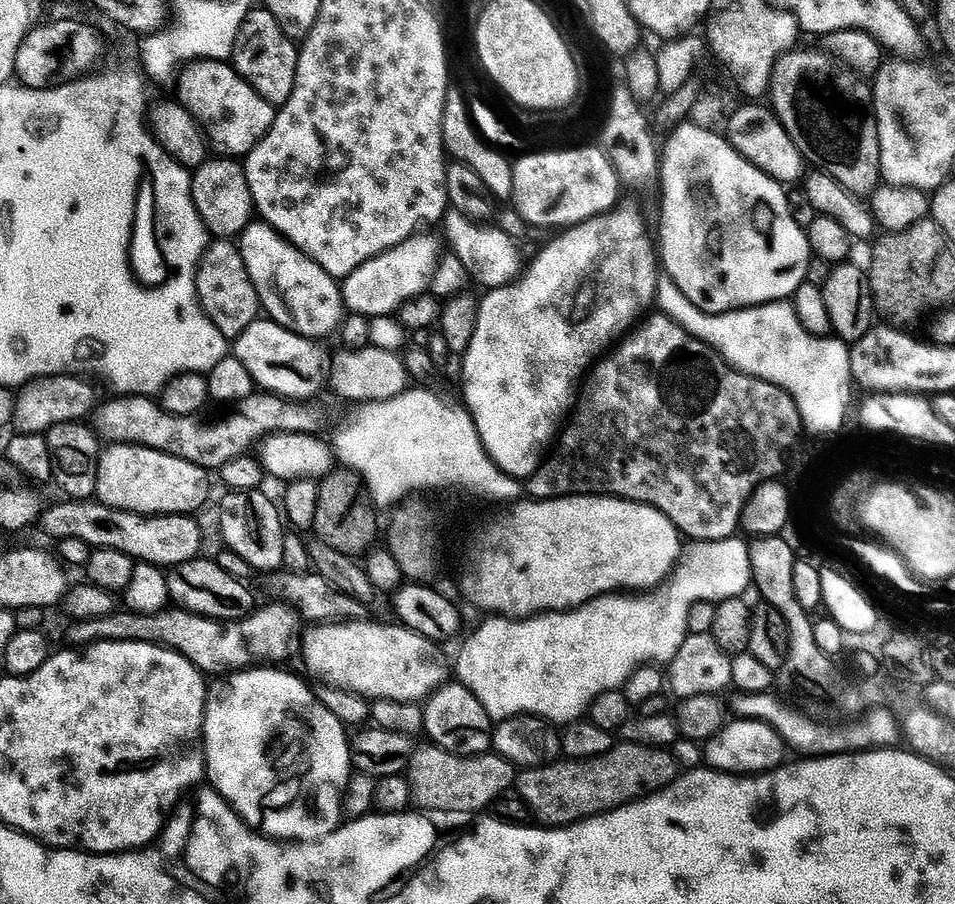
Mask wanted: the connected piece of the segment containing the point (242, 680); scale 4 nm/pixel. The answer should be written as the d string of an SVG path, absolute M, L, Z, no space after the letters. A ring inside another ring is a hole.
M253 666L243 672L238 672L229 675L227 678L220 678L215 681L208 689L208 705L204 711L204 758L206 761L206 780L209 785L222 797L225 802L230 805L236 813L240 815L240 819L248 825L249 828L254 832L260 833L261 836L268 837L269 840L279 840L281 842L295 842L297 844L305 844L306 842L314 842L315 840L321 840L326 838L330 833L336 831L337 828L341 827L342 821L345 819L344 814L344 796L348 790L348 782L352 779L354 775L354 769L352 766L352 746L350 743L350 732L349 729L344 725L342 721L339 720L334 714L330 714L330 710L326 710L326 706L322 706L322 702L317 698L315 691L310 687L307 688L302 681L296 676L291 676L288 672L280 672L284 670L277 670L272 666Z

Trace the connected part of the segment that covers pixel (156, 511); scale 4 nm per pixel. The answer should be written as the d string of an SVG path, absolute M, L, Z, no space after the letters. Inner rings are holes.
M114 444L100 454L95 495L101 504L143 516L192 516L207 502L210 472L194 462L137 444Z

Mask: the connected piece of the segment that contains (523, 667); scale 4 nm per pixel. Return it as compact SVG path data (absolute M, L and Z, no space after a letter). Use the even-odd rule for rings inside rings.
M733 538L730 540L704 542L697 548L700 549L693 554L692 560L685 559L675 569L667 583L655 594L609 594L607 596L599 596L597 600L591 600L589 604L584 604L580 608L574 608L567 612L546 612L539 616L529 616L527 618L492 618L496 620L486 621L460 648L460 657L456 660L456 672L460 675L457 676L459 683L467 686L474 694L474 698L478 698L478 702L482 702L486 714L490 714L490 718L494 722L509 720L511 716L521 714L539 716L541 720L547 720L556 726L567 726L572 721L581 719L587 713L592 700L598 698L598 694L623 689L637 668L651 665L653 662L660 666L671 662L684 642L688 632L688 612L696 603L700 600L711 600L713 602L734 600L743 597L745 595L744 591L753 587L750 554L748 553L748 544L745 541L742 542L740 538Z

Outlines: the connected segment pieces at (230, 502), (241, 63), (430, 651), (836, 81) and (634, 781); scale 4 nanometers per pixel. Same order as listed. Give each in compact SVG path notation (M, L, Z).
M264 490L224 494L220 500L220 532L228 543L225 544L227 551L246 558L257 573L276 572L284 568L286 524L277 501L275 504Z
M256 6L242 22L242 30L238 30L230 63L240 77L250 82L250 86L254 86L262 98L266 98L266 102L279 106L288 101L290 94L294 94L299 57L297 41L290 39L282 26L278 26L278 18L274 18L274 14L264 7Z
M399 623L321 624L302 640L302 657L323 681L365 698L398 700L411 704L427 701L445 681L444 664L433 641Z
M796 46L791 51L785 52L774 66L770 108L813 169L834 178L855 196L868 198L882 183L876 99L872 97L873 85L869 81L867 84L864 81L867 79L853 65L843 59L840 60L835 60L834 57L827 56L816 48Z
M617 743L598 758L569 760L561 758L540 768L523 769L516 777L515 791L537 816L541 825L566 828L591 816L601 816L627 804L633 804L645 793L660 792L681 775L682 767L666 748L647 748L641 744Z

